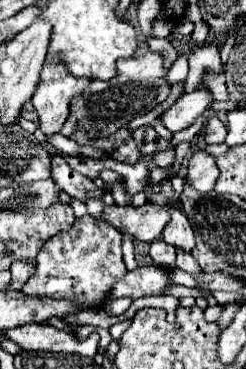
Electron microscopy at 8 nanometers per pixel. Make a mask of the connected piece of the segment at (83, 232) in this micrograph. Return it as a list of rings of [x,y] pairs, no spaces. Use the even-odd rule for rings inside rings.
[[[84,215],[74,221],[68,231],[54,235],[44,243],[36,261],[36,275],[28,279],[22,287],[24,295],[30,297],[52,297],[76,303],[78,311],[92,309],[102,303],[112,285],[126,275],[126,265],[122,261],[122,233],[104,219],[94,219]]]

